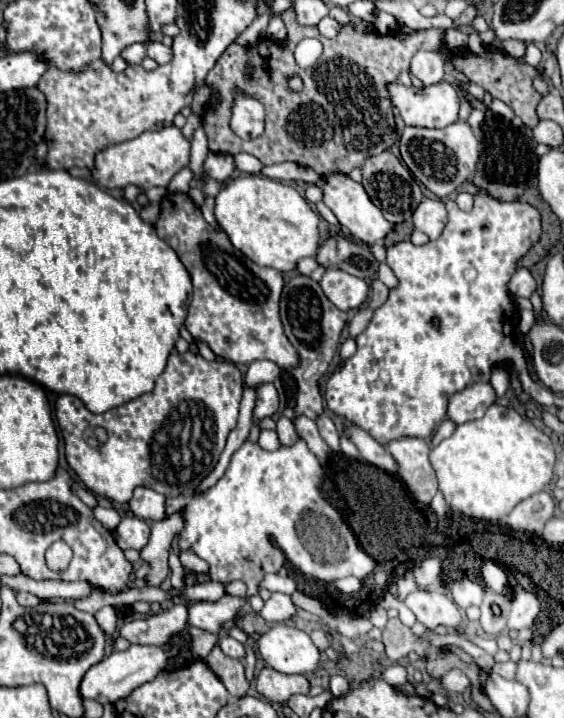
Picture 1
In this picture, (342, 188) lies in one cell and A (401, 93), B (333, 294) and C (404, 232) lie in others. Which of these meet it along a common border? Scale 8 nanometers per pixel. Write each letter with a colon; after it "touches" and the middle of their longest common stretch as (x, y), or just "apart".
A: apart
B: apart
C: touches (387, 233)

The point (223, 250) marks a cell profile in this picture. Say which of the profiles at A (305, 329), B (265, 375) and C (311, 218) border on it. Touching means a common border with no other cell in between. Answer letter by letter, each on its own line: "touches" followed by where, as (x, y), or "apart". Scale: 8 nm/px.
A: touches (283, 329)
B: touches (271, 362)
C: touches (247, 256)

